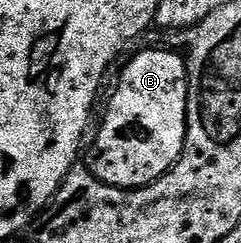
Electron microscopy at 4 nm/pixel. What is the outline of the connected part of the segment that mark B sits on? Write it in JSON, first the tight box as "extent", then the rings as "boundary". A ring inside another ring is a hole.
{"extent":[89,50,189,190],"boundary":[[[143,50],[124,68],[117,86],[107,104],[101,128],[89,150],[89,173],[105,186],[134,190],[149,186],[168,174],[181,158],[186,140],[186,106],[189,99],[189,81],[184,57],[175,50]]]}

